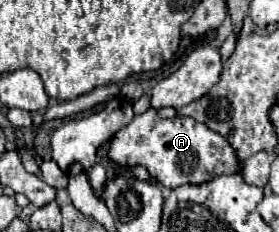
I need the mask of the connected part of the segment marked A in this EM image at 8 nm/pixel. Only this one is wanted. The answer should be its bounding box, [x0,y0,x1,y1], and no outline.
[109,109,243,187]

